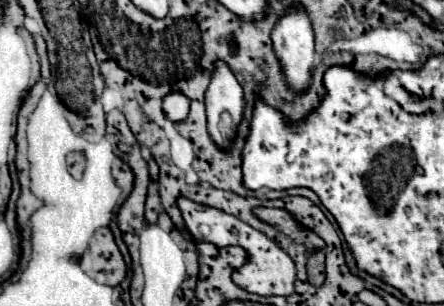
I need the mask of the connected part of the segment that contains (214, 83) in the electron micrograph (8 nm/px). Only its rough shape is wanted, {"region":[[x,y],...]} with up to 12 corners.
{"region":[[215,61],[205,93],[209,135],[229,149],[243,119],[243,89]]}

